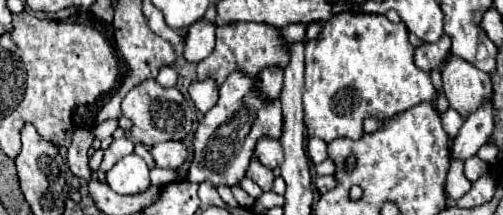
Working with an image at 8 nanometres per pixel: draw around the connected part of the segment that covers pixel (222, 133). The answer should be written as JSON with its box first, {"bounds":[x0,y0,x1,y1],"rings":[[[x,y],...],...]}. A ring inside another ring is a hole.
{"bounds":[188,74,282,186],"rings":[[[230,74],[220,86],[218,102],[204,114],[194,134],[194,160],[188,168],[188,182],[210,182],[214,186],[238,184],[254,156],[256,142],[260,138],[280,140],[282,136],[282,104],[280,100],[264,102],[254,86],[256,78],[242,78],[242,74]]]}

